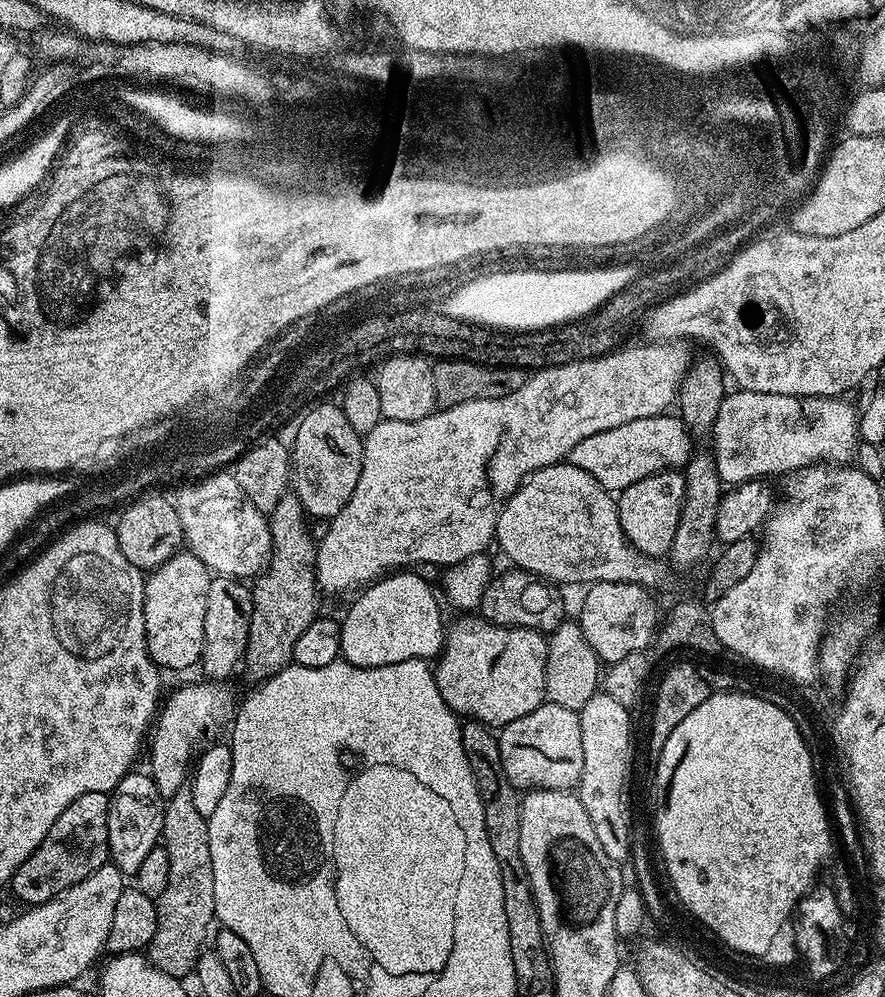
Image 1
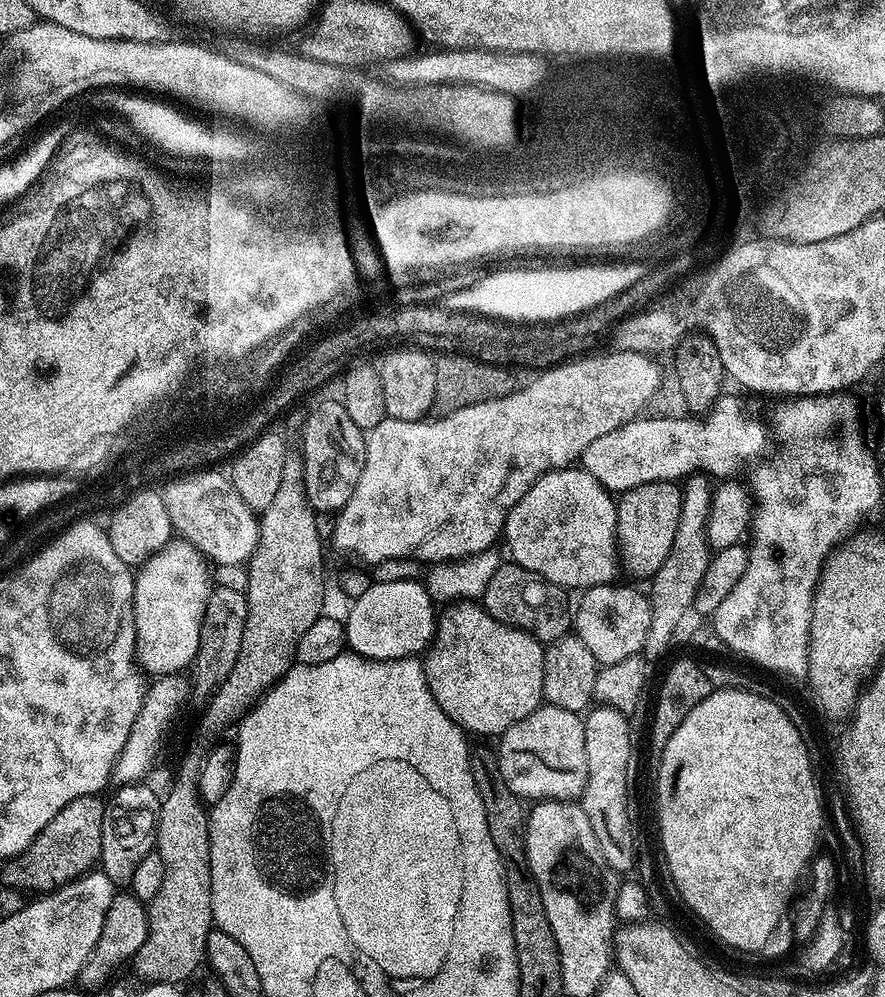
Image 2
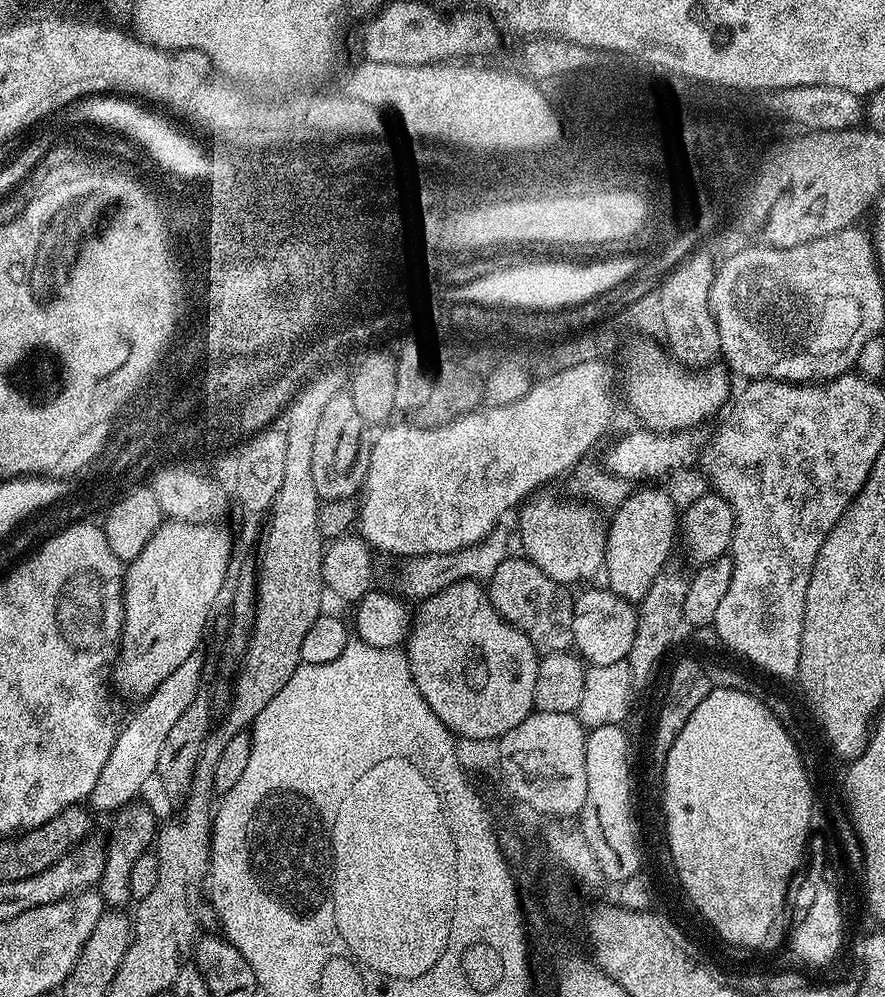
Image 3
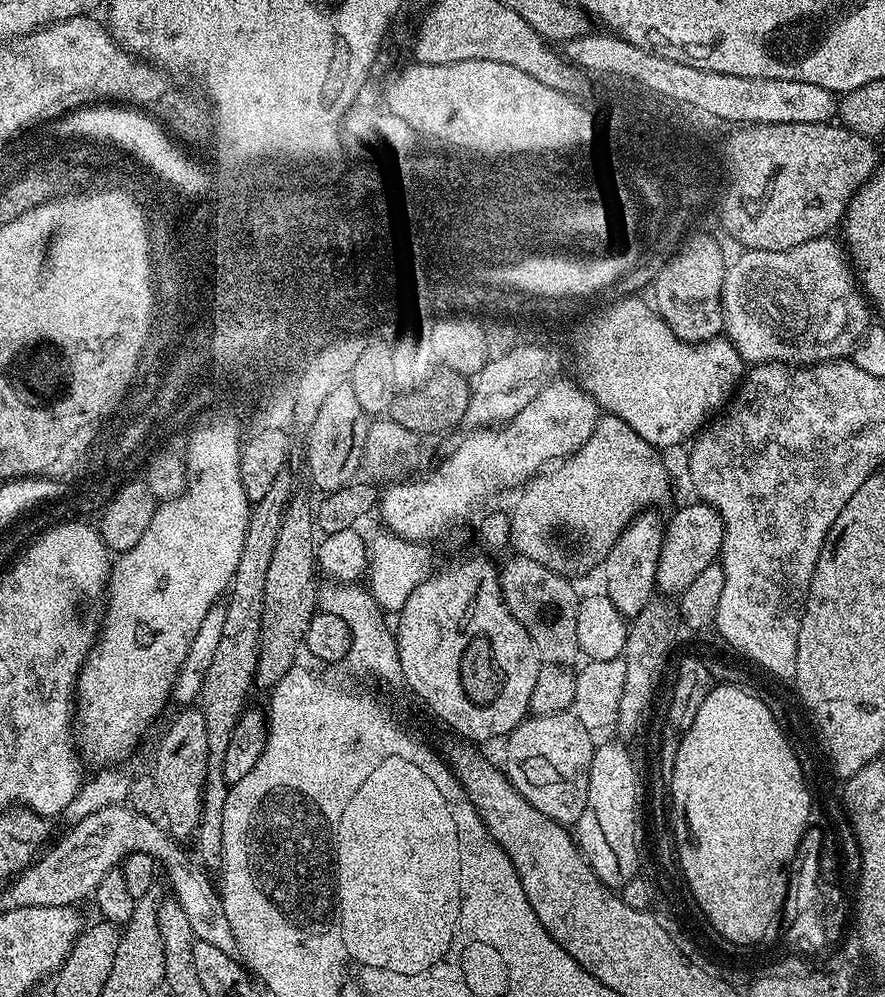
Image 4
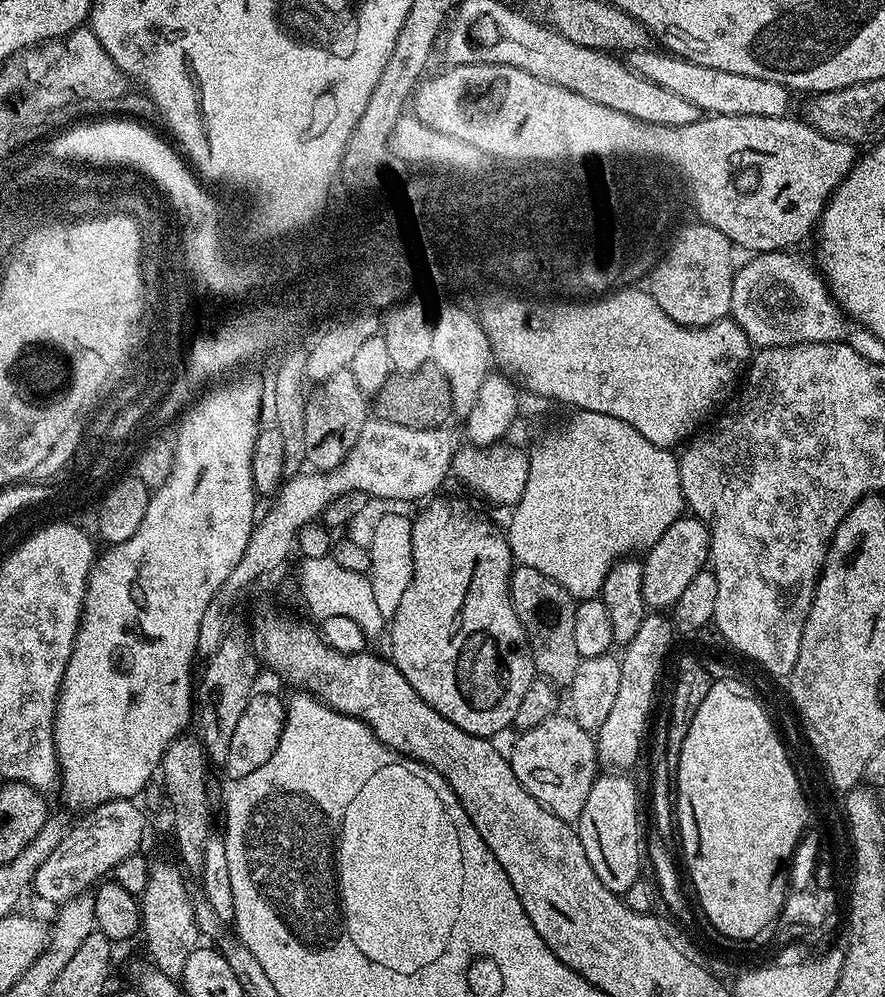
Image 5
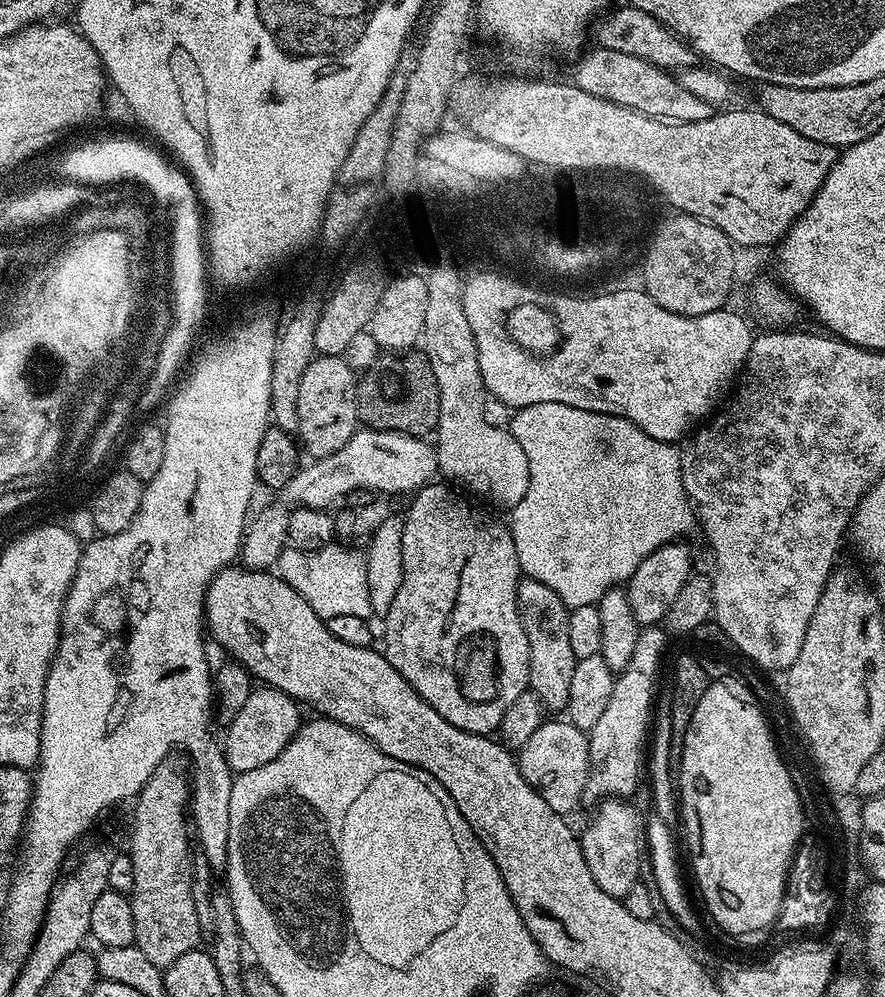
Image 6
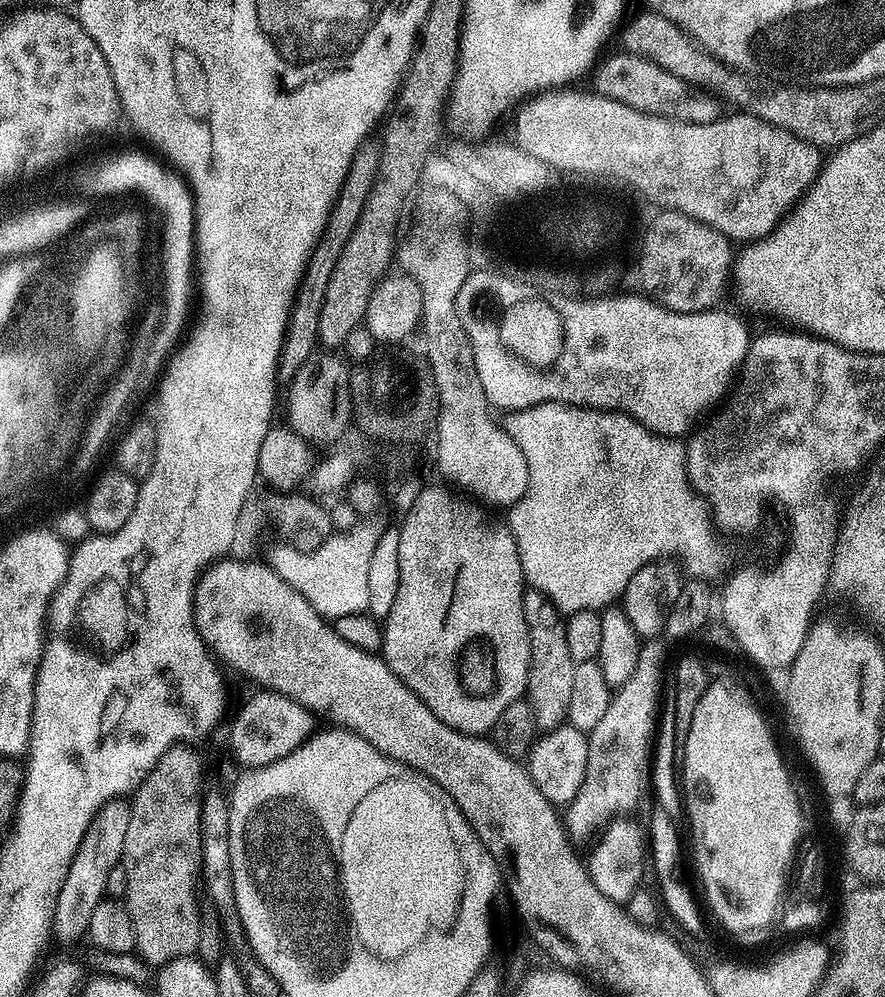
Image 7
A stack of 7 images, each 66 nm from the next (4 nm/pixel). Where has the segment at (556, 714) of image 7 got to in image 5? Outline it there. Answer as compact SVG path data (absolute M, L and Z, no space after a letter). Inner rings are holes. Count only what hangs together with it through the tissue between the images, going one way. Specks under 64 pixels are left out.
M516 564L510 578L510 602L514 606L514 614L518 614L518 622L522 622L524 633L528 635L528 645L532 647L532 661L537 673L557 686L574 682L574 670L578 670L582 659L574 643L576 597L558 586L554 578L546 578L542 570Z

